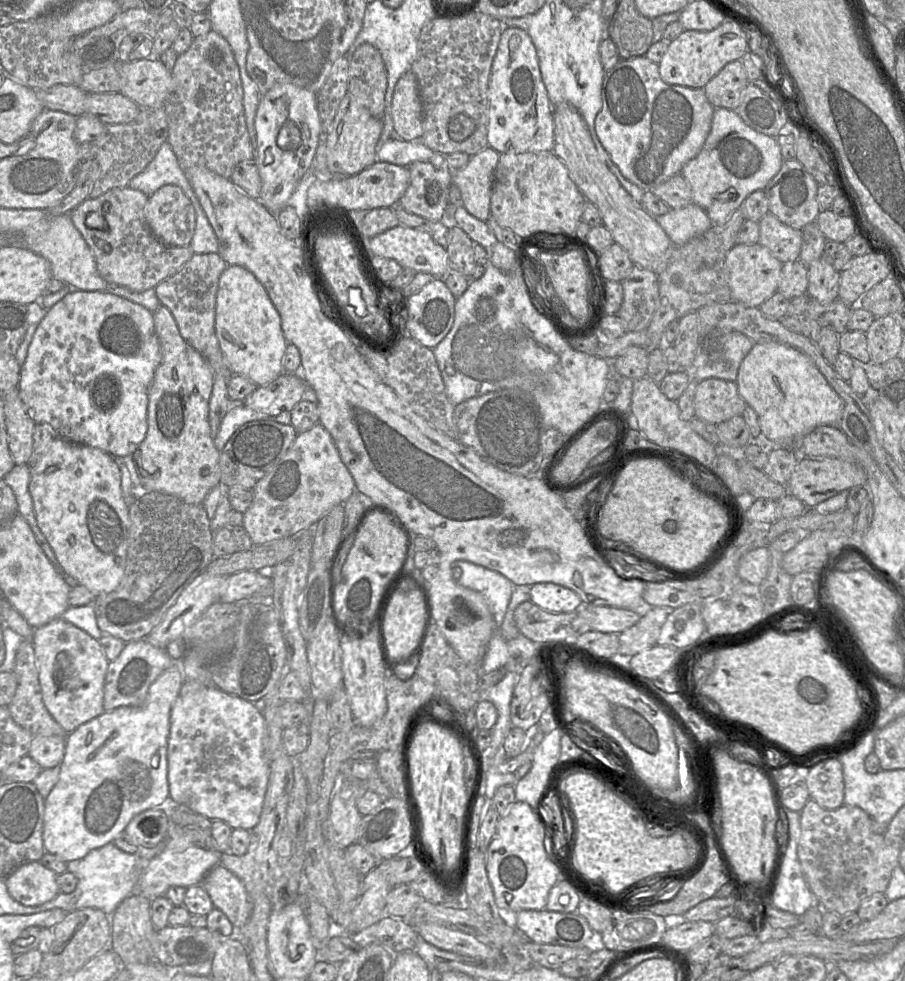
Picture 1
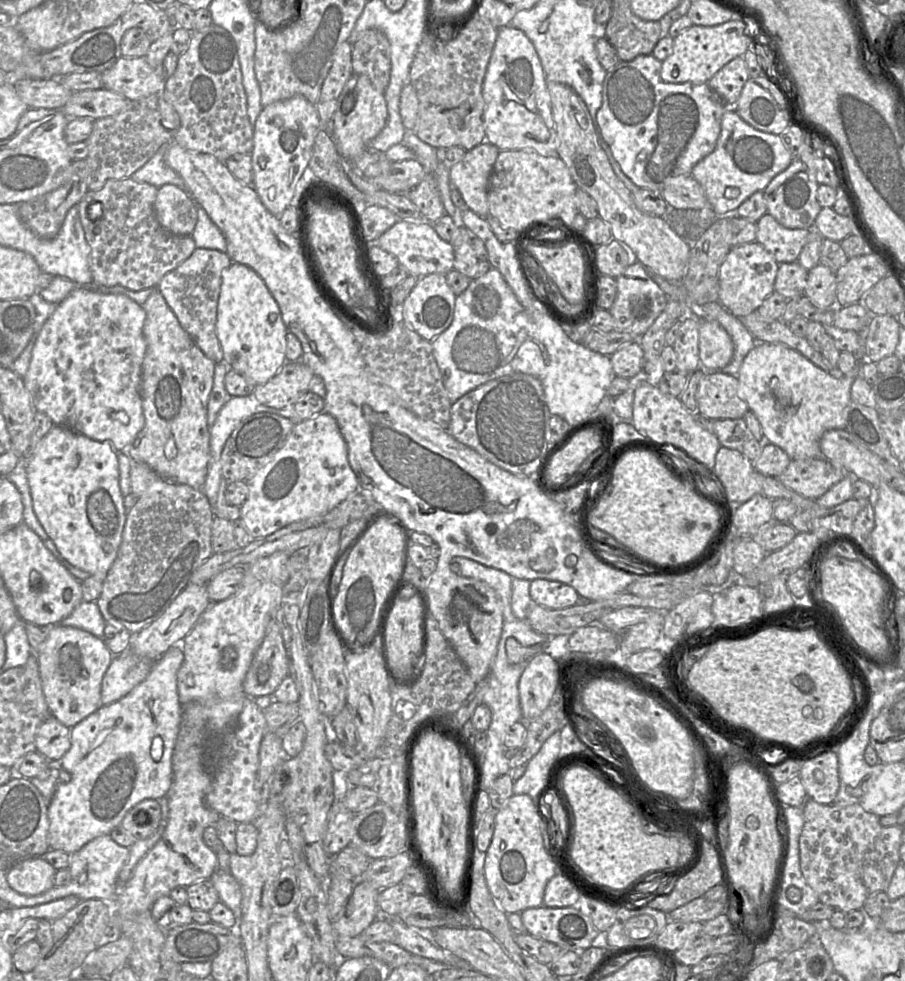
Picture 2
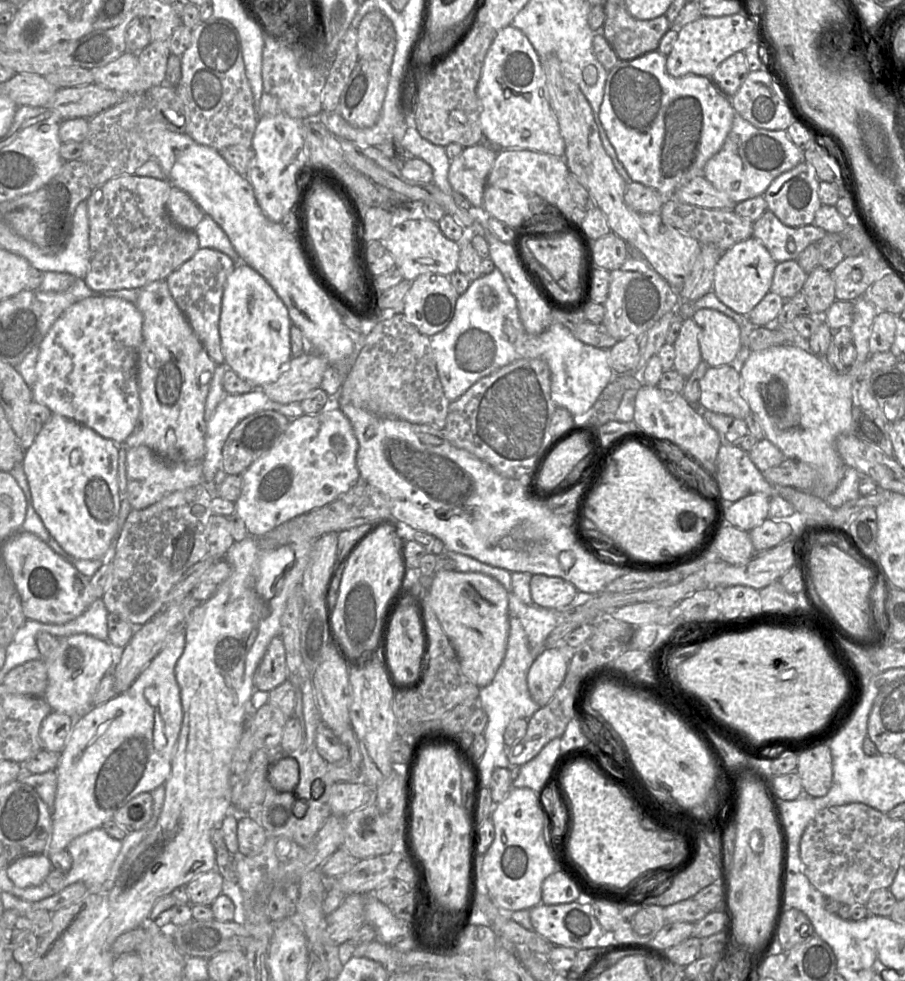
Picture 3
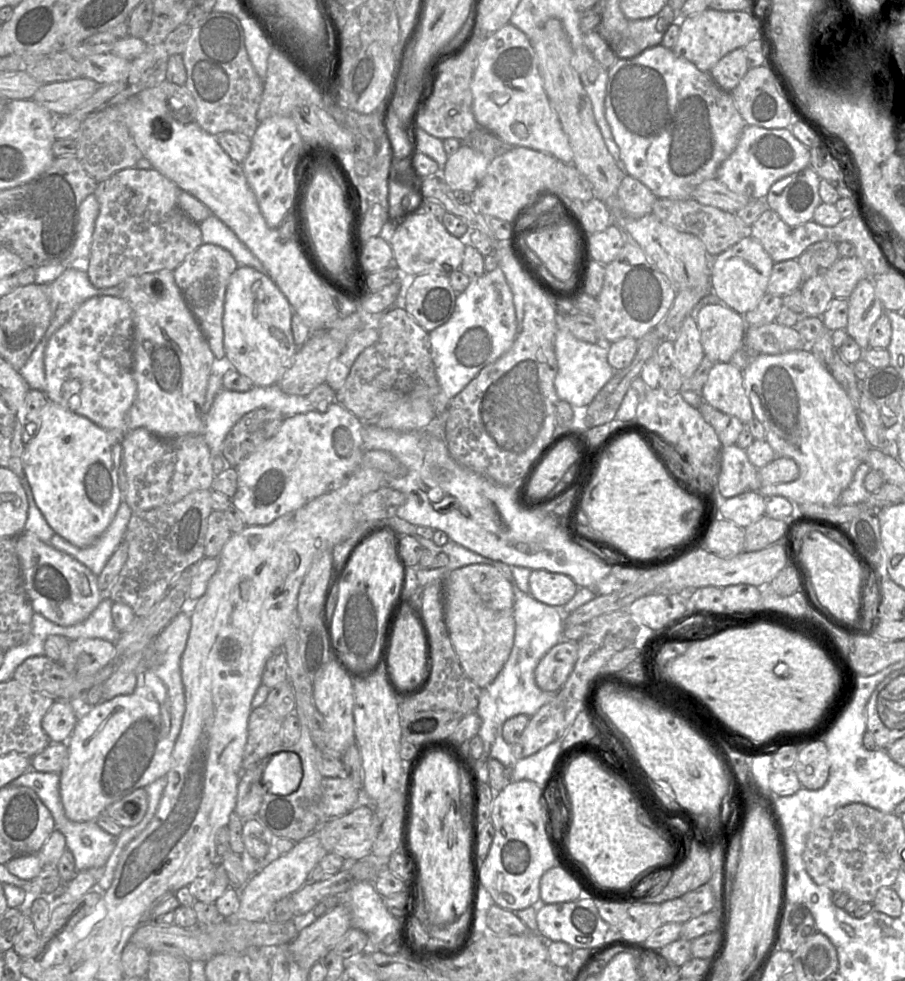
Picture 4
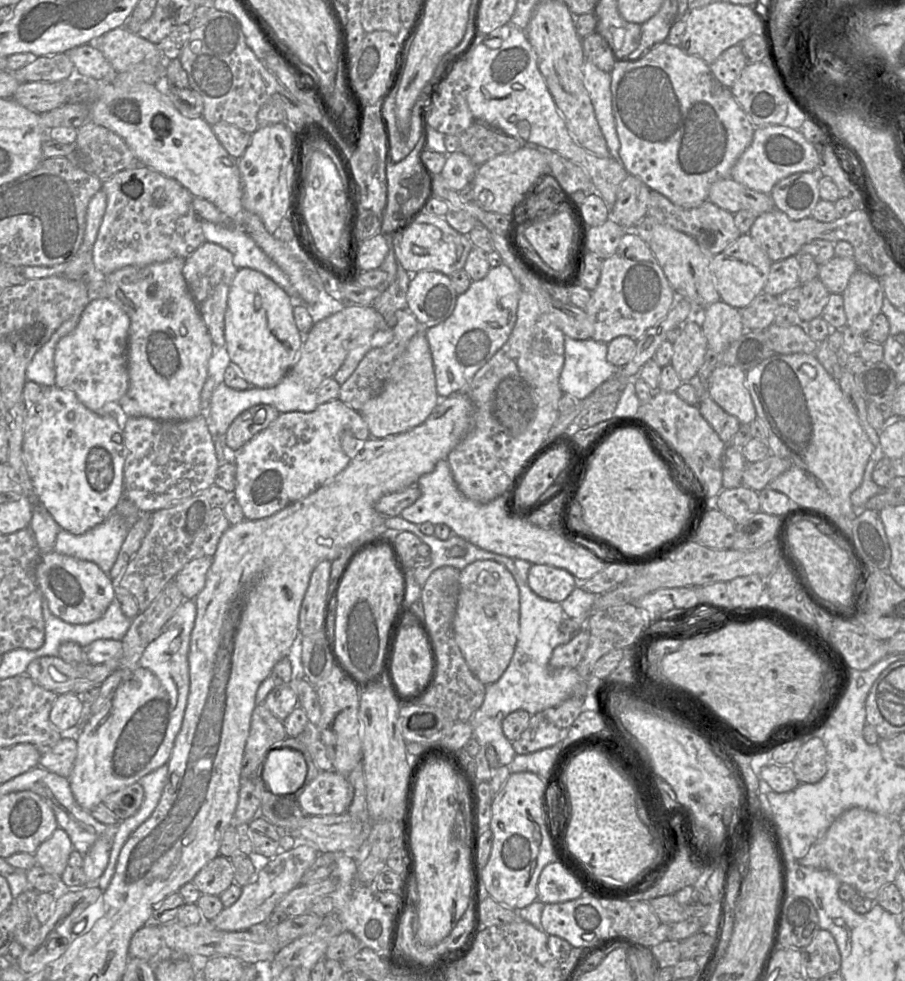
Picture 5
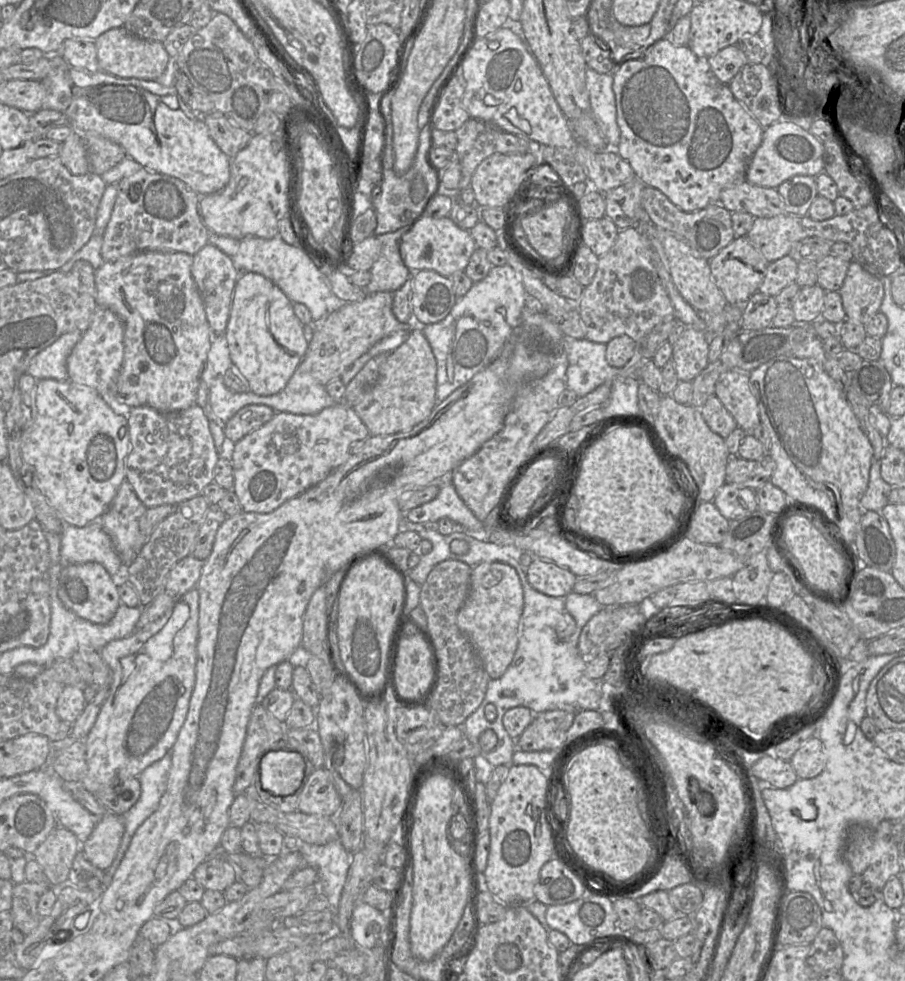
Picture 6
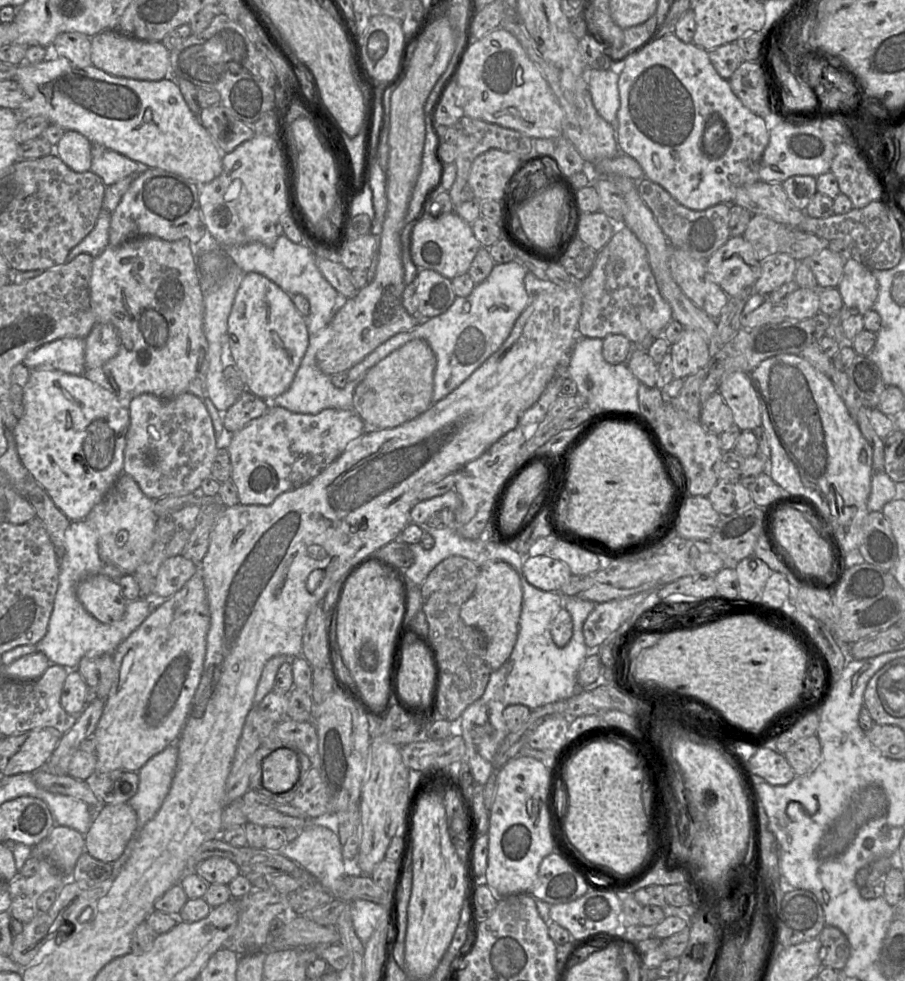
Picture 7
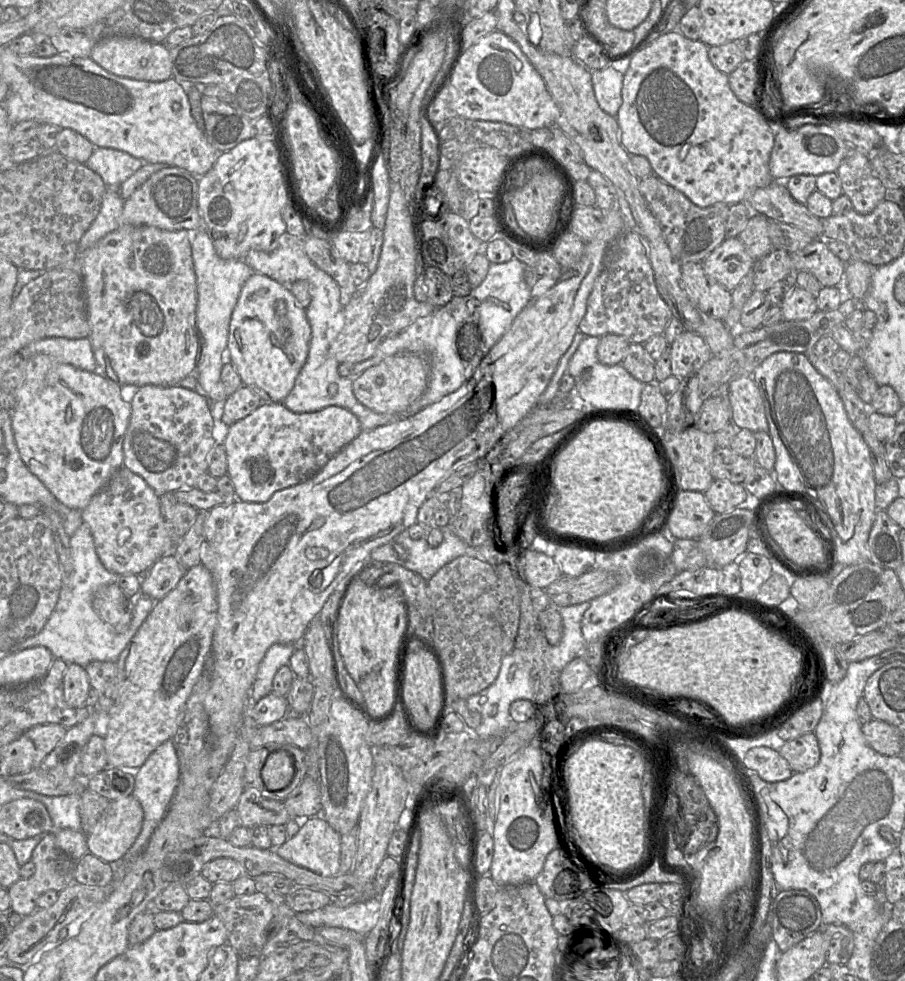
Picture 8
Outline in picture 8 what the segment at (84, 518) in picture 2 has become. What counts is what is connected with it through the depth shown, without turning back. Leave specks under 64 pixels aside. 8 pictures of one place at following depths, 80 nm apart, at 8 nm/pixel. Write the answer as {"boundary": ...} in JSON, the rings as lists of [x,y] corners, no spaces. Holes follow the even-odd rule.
{"boundary":[[[39,354],[26,360],[25,378],[15,392],[12,430],[20,457],[45,487],[65,506],[82,511],[123,466],[123,442],[131,404],[121,397],[121,385],[54,358]]]}

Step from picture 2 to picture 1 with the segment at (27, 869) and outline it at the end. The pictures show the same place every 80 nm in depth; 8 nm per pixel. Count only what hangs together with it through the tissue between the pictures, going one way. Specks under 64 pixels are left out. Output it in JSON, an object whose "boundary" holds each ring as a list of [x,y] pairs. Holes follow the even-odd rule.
{"boundary":[[[40,861],[24,863],[5,877],[9,895],[23,906],[38,906],[52,900],[60,891],[57,874],[44,867]]]}

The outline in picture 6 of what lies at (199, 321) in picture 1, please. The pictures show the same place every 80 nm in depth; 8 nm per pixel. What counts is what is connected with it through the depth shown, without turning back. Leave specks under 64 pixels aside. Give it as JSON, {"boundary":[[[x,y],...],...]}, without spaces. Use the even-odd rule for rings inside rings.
{"boundary":[[[208,243],[193,255],[191,275],[202,297],[206,318],[213,335],[225,333],[234,287],[239,272],[231,258],[218,247]]]}

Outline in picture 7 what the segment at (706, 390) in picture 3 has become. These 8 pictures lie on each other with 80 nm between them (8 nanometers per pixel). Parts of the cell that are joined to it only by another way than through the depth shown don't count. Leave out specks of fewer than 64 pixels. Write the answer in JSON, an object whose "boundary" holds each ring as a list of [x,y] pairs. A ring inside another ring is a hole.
{"boundary":[[[749,373],[727,374],[718,387],[718,393],[731,410],[734,425],[740,431],[752,431],[761,426],[761,413]]]}

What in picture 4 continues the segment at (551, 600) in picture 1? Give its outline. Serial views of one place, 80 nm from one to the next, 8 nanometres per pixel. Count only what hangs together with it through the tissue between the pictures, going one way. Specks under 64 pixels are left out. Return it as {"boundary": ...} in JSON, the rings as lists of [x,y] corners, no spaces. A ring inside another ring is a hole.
{"boundary":[[[544,569],[532,570],[529,587],[536,600],[557,608],[563,608],[579,588],[570,576]]]}

